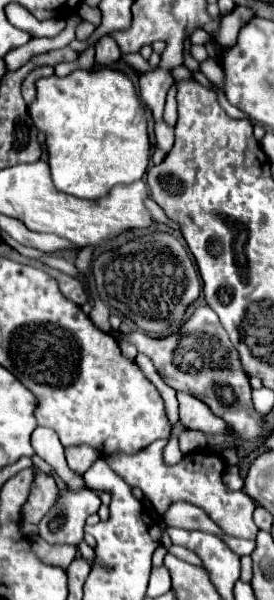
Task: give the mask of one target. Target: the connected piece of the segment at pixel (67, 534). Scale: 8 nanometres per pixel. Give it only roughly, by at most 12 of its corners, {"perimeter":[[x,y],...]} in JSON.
{"perimeter":[[88,487],[60,489],[38,525],[52,545],[82,541],[86,517],[100,505]]}

